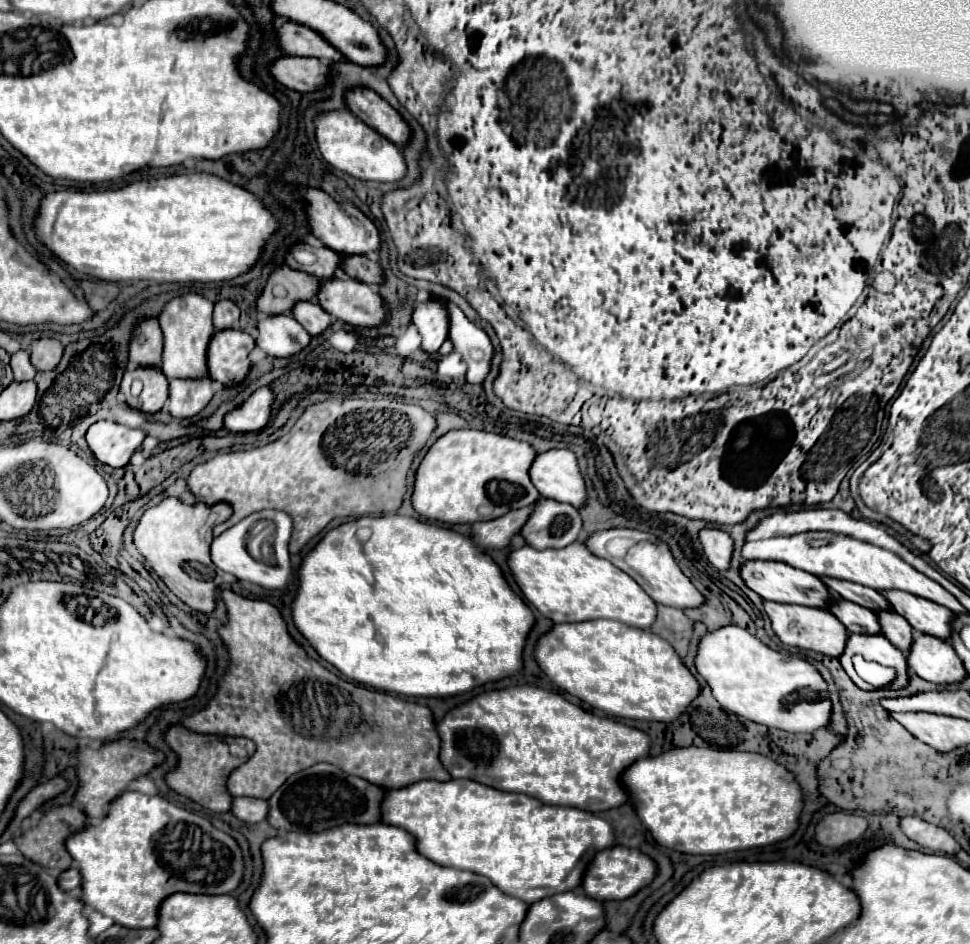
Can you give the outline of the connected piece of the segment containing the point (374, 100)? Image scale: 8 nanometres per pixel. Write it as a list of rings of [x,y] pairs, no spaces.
[[[356,88],[346,94],[346,104],[354,116],[358,116],[384,138],[388,138],[392,144],[400,148],[410,144],[412,130],[408,122],[376,92]]]

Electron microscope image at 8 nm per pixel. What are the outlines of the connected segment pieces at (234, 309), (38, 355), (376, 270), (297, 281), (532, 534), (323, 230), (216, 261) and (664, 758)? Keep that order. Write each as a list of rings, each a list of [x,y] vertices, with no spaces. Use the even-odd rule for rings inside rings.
[[[222,300],[214,306],[214,328],[224,330],[224,328],[234,328],[234,324],[240,318],[240,310],[234,302]]]
[[[54,338],[34,340],[30,346],[30,358],[34,362],[34,368],[42,370],[42,372],[54,370],[62,358],[62,350],[64,350],[64,346]]]
[[[346,256],[342,262],[342,270],[350,278],[364,282],[364,284],[382,284],[384,282],[382,268],[376,262],[368,260],[366,256]]]
[[[282,266],[270,276],[262,296],[258,298],[258,310],[266,316],[290,314],[294,304],[300,300],[316,302],[318,290],[320,290],[318,278]],[[300,284],[302,284],[302,294],[300,294]]]
[[[540,498],[534,504],[530,522],[522,528],[522,536],[532,548],[564,548],[578,540],[580,530],[582,518],[576,508]]]
[[[306,188],[306,190],[302,190],[302,194],[308,202],[308,220],[310,220],[312,234],[326,248],[330,248],[342,256],[346,256],[346,254],[368,254],[368,252],[376,252],[380,248],[380,234],[378,234],[376,226],[356,206],[344,208],[344,206],[336,204],[336,200],[332,200],[326,192],[314,190],[314,188]]]
[[[202,172],[202,174],[184,174],[184,176],[170,176],[170,178],[158,178],[158,180],[146,180],[128,184],[118,190],[102,190],[102,192],[52,192],[42,200],[40,216],[36,220],[38,236],[40,240],[68,266],[76,268],[78,272],[84,272],[88,276],[96,276],[102,280],[112,282],[126,282],[126,280],[158,280],[158,282],[226,282],[236,276],[246,274],[262,256],[266,242],[276,234],[280,224],[276,222],[276,216],[272,210],[264,204],[262,198],[248,192],[246,188],[232,184],[216,174]]]
[[[674,748],[668,750],[660,756],[648,756],[642,758],[638,762],[634,762],[624,774],[622,774],[622,782],[624,786],[630,790],[630,798],[636,800],[640,806],[636,808],[636,814],[640,818],[640,822],[652,832],[654,840],[664,846],[664,848],[672,848],[684,854],[724,854],[724,852],[736,852],[736,850],[748,850],[748,848],[760,848],[760,846],[770,846],[776,842],[782,842],[786,838],[790,838],[796,828],[798,828],[798,818],[802,814],[802,790],[794,778],[794,774],[790,774],[790,770],[786,770],[782,764],[754,754],[754,752],[736,752],[736,750],[718,750],[718,748]]]

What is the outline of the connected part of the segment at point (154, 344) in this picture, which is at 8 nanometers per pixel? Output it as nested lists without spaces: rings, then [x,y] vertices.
[[[156,318],[144,320],[132,334],[130,342],[130,362],[128,368],[134,370],[138,366],[162,366],[162,330]]]

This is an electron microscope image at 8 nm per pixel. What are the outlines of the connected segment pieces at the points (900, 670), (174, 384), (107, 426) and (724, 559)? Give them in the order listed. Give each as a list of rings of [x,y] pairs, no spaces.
[[[852,634],[848,638],[844,654],[840,656],[840,662],[846,670],[846,674],[850,676],[850,680],[858,688],[868,690],[866,682],[856,674],[856,670],[852,666],[854,654],[860,654],[864,660],[874,660],[882,666],[896,668],[896,682],[892,686],[894,690],[900,690],[908,684],[908,660],[906,660],[906,656],[894,644],[890,644],[890,640],[884,638],[882,634],[876,634],[876,636],[872,636],[872,634]]]
[[[212,378],[202,380],[172,380],[168,396],[168,412],[174,418],[196,416],[214,396]]]
[[[96,422],[88,428],[86,440],[94,456],[112,468],[122,468],[130,462],[132,454],[142,446],[146,434],[116,422]]]
[[[706,528],[700,532],[700,542],[702,542],[704,554],[718,570],[730,568],[730,558],[734,552],[734,540],[726,532],[722,532],[718,528]]]

